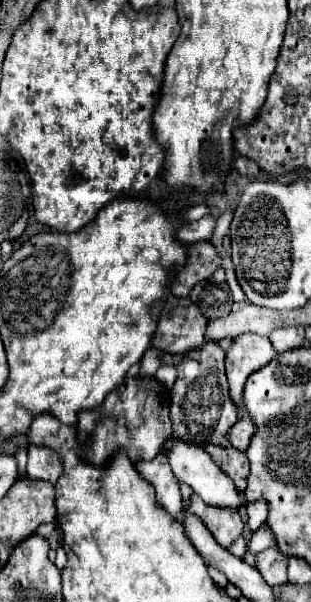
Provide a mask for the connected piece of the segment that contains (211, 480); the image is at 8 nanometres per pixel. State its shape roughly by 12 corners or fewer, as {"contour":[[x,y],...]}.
{"contour":[[167,437],[167,459],[207,505],[243,497],[201,445]]}

